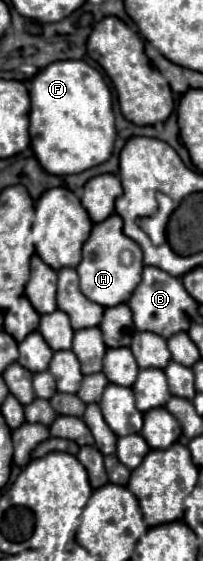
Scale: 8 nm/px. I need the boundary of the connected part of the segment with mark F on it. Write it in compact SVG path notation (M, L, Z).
M82 60L52 62L30 82L32 150L48 174L80 174L112 156L117 138L112 94L102 74Z

